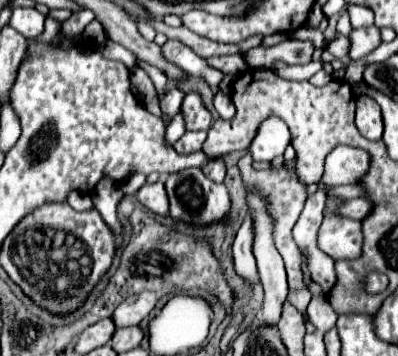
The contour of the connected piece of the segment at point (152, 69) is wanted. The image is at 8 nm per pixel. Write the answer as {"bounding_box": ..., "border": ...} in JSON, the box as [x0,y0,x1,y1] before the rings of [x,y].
{"bounding_box":[136,58,167,96],"border":[[[140,58],[136,60],[138,62],[138,66],[142,68],[151,78],[156,91],[158,92],[158,96],[164,96],[166,93],[167,88],[167,76],[162,72],[160,69],[156,68],[155,66],[152,66],[150,64],[146,64],[146,62],[142,62]]]}

